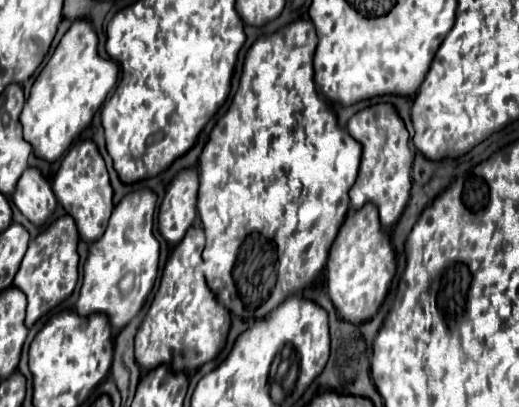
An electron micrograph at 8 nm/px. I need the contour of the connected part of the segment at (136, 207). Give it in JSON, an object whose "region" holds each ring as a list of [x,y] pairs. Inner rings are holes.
{"region":[[[138,189],[124,195],[118,207],[114,207],[104,235],[90,245],[88,259],[84,263],[80,297],[76,303],[78,315],[106,313],[112,329],[120,331],[142,309],[148,293],[154,287],[156,273],[158,273],[160,243],[152,233],[154,209],[156,209],[156,193],[150,189]],[[128,273],[134,275],[134,285],[130,293],[122,295],[118,283]]]}

